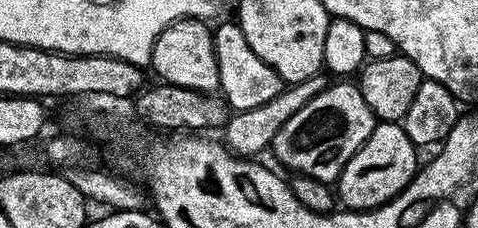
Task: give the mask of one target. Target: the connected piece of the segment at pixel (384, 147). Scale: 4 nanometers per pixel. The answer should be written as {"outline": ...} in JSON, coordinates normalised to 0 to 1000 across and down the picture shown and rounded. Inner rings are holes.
{"outline":[[[789,535],[776,596],[726,702],[711,781],[701,803],[701,851],[711,899],[726,921],[780,921],[810,895],[851,807],[864,794],[864,768],[877,741],[872,711],[874,645],[851,596],[845,548],[828,535]]]}

